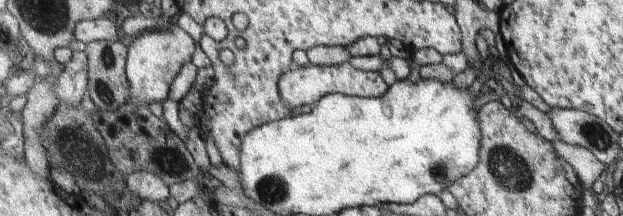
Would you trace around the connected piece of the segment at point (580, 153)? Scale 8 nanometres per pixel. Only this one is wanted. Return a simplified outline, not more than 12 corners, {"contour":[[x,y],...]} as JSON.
{"contour":[[554,141],[556,153],[572,163],[582,185],[602,173],[595,153],[582,145]]}

